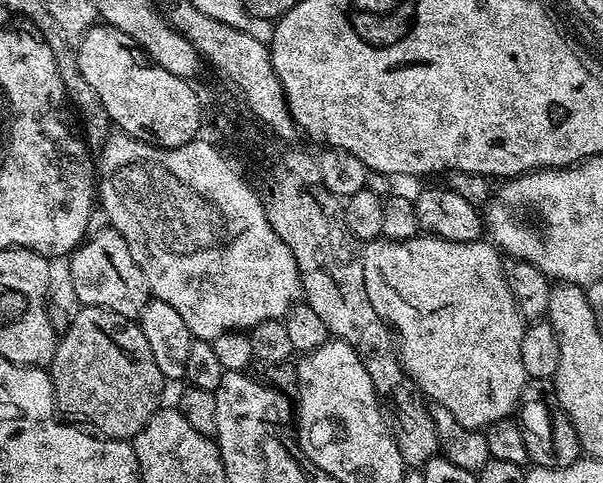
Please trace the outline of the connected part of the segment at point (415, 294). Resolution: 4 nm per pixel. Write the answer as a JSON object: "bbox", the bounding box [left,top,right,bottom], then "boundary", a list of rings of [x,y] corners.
{"bbox":[361,233,528,429],"boundary":[[[419,233],[413,239],[379,237],[369,240],[361,248],[364,261],[364,289],[368,289],[368,301],[372,301],[372,309],[376,309],[378,316],[390,324],[396,336],[397,354],[402,354],[402,367],[407,371],[405,374],[412,380],[413,386],[426,396],[427,400],[448,409],[448,413],[452,413],[457,423],[467,429],[485,429],[491,423],[513,416],[519,406],[522,390],[526,388],[528,382],[524,361],[520,361],[520,341],[524,330],[524,320],[518,311],[514,295],[510,291],[508,275],[504,267],[502,271],[503,256],[493,242],[482,242],[457,243],[447,239],[438,239],[435,235]]]}

